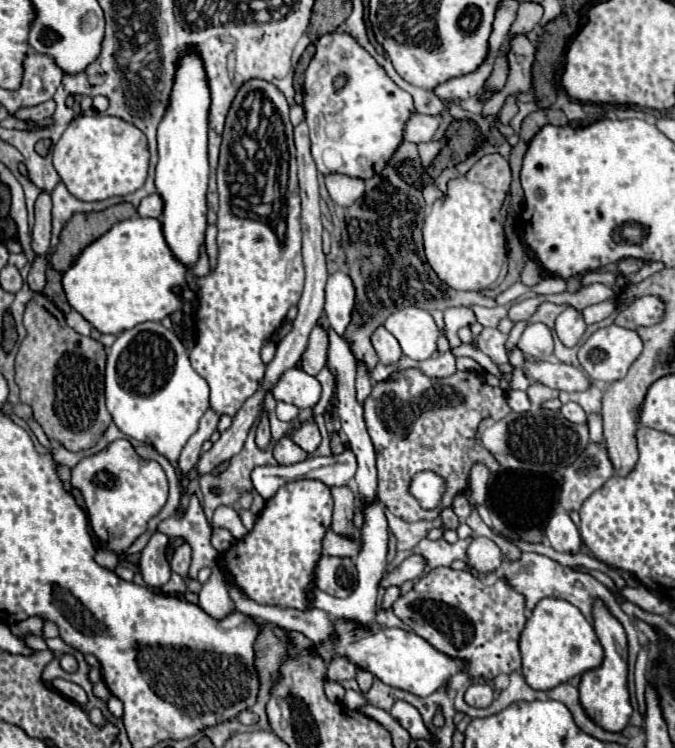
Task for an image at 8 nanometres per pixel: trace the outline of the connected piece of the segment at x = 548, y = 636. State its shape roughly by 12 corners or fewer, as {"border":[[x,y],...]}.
{"border":[[544,598],[520,636],[524,680],[552,690],[598,668],[592,624]]}

